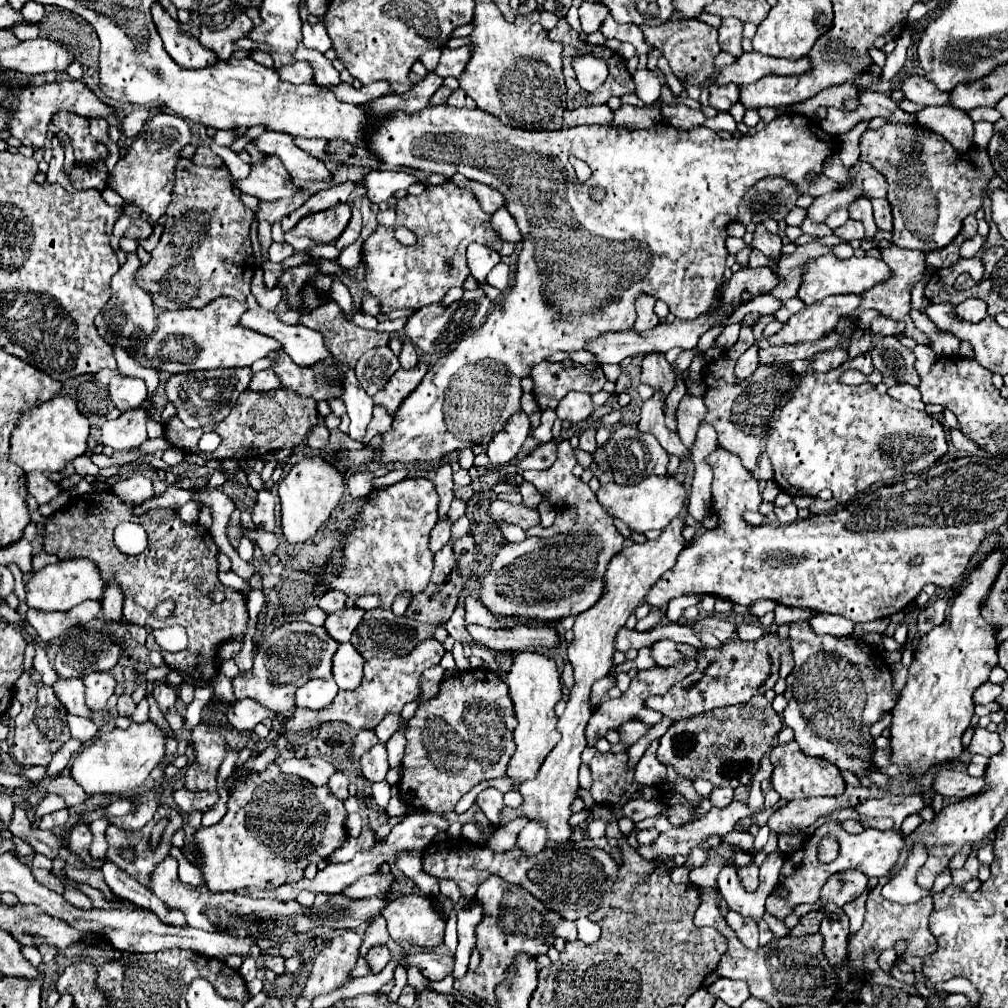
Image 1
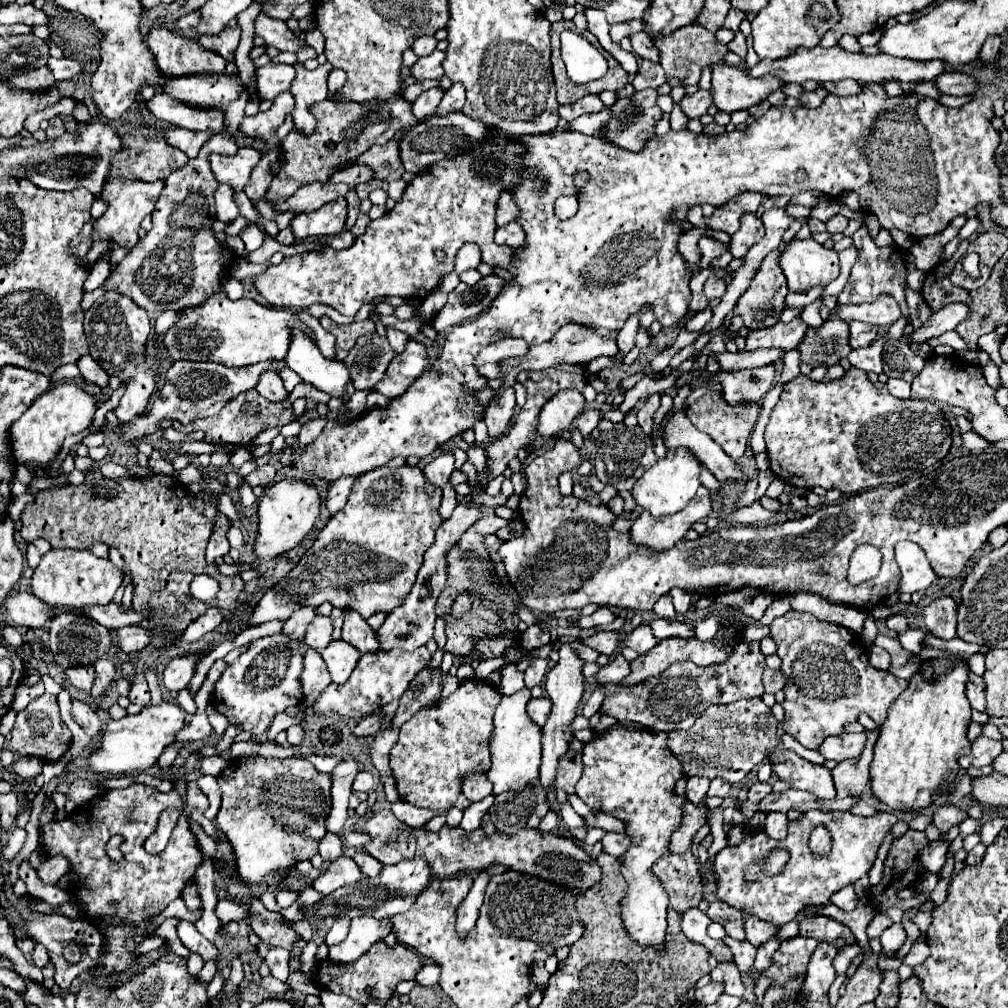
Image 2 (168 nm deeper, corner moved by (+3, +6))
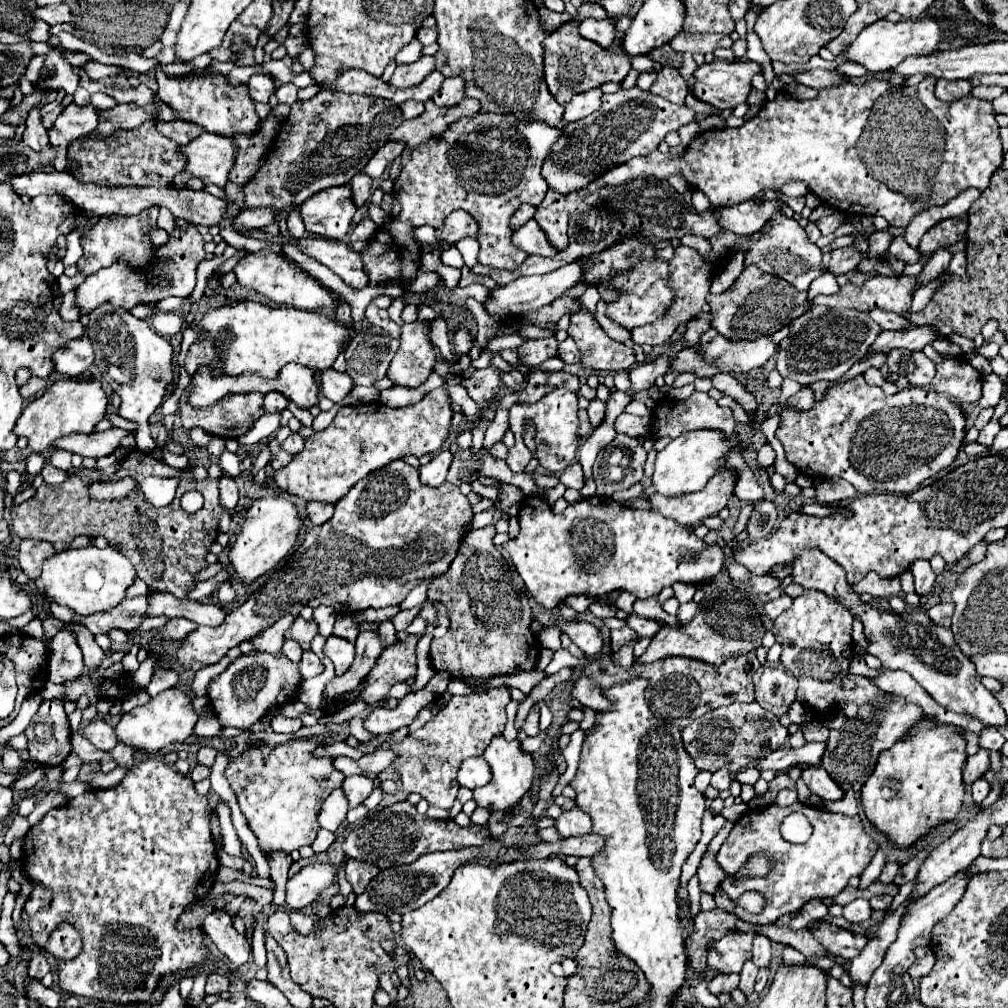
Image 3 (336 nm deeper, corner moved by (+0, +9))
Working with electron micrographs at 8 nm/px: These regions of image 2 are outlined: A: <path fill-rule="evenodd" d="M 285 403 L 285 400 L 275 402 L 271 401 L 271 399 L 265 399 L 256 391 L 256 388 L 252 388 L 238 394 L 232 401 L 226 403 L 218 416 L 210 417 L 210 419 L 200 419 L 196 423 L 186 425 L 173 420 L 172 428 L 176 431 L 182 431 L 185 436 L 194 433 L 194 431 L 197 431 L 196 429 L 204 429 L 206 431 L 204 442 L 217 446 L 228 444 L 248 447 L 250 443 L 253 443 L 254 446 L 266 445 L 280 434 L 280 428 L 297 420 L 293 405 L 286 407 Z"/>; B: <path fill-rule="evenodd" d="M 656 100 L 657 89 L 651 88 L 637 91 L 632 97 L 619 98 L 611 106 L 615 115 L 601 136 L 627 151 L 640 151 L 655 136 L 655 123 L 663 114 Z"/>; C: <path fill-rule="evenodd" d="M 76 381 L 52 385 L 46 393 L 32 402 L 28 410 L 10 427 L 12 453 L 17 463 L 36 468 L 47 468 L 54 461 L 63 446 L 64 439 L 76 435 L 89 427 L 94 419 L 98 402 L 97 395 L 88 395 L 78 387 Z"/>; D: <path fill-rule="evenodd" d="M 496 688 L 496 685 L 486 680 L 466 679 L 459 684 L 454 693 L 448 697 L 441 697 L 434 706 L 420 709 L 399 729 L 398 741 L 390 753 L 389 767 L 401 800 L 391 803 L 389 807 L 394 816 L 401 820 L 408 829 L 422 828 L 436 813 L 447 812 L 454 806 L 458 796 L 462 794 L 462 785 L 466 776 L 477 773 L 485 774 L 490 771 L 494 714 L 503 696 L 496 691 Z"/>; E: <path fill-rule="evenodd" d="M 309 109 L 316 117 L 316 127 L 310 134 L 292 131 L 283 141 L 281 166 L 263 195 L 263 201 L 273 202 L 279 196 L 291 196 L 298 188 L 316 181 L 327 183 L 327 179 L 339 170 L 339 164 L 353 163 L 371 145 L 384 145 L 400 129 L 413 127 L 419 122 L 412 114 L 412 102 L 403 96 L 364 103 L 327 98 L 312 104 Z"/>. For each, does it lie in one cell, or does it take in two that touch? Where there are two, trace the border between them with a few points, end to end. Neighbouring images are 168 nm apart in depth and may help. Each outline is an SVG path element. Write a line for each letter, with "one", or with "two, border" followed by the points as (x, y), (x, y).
A: two, border (279, 428), (275, 426), (265, 428), (253, 442)
B: one
C: one
D: two, border (401, 800), (408, 800), (417, 806), (429, 808), (435, 813)
E: one

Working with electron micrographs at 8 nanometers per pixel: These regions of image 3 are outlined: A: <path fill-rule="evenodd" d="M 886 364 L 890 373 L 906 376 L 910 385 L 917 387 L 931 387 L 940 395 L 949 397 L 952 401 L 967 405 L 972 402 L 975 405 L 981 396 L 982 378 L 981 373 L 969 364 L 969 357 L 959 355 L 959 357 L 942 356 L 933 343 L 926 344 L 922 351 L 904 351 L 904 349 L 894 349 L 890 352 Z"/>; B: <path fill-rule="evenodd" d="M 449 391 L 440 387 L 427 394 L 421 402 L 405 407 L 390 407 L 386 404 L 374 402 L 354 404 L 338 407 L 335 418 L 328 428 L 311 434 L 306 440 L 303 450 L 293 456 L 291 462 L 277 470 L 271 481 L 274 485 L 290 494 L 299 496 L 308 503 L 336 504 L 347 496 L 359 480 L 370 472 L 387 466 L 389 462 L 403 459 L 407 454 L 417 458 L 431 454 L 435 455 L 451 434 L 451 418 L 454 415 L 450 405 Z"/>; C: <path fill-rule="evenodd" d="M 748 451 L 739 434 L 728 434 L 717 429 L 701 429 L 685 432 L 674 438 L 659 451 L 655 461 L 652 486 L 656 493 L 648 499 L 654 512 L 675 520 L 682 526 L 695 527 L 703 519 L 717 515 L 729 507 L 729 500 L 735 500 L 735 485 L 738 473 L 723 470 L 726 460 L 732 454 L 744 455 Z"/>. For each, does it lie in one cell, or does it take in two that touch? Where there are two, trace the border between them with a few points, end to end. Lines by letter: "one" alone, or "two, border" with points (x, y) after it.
A: two, border (922, 350), (935, 364), (934, 376), (929, 385)
B: one
C: two, border (722, 470), (713, 475), (697, 491), (679, 495), (656, 493)

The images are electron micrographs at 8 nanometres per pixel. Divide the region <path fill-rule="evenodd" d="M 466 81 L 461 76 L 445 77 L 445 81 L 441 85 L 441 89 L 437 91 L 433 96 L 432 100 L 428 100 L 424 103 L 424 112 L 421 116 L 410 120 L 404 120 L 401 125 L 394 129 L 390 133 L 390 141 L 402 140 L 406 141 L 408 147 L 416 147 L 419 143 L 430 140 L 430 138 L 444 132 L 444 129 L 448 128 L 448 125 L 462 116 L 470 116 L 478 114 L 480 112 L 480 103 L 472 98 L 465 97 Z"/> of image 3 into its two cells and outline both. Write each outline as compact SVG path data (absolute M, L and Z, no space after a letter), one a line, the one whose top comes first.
M461 76L445 77L441 89L432 96L432 101L439 107L452 107L465 97L466 81Z
M464 98L459 104L452 107L439 107L428 100L424 103L424 112L421 116L404 120L401 125L390 133L390 141L406 141L408 147L416 147L419 143L444 132L448 125L462 116L470 116L480 112L480 103L472 98Z

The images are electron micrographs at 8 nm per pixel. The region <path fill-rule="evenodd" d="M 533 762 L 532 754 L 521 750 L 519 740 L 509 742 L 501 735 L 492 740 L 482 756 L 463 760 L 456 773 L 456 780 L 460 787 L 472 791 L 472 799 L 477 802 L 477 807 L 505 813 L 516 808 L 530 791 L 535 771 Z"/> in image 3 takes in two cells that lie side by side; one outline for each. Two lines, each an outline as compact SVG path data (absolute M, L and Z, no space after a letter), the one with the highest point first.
M501 735L492 740L482 757L489 765L492 776L489 783L473 789L472 799L477 802L477 807L486 808L492 812L512 811L533 785L535 766L532 754L526 754L521 750L519 740L509 742Z
M482 756L465 758L461 762L459 770L456 773L456 780L458 780L460 787L468 788L471 791L491 780L491 770L489 765Z

